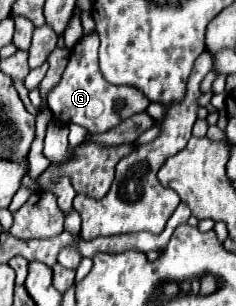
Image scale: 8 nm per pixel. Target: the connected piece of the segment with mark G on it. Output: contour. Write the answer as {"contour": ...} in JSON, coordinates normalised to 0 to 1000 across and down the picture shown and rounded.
{"contour":[[[407,95],[373,114],[356,114],[297,173],[288,193],[288,219],[263,239],[263,258],[246,265],[246,278],[203,304],[203,350],[229,369],[229,389],[254,402],[322,402],[347,408],[356,422],[373,422],[381,441],[398,435],[449,435],[466,422],[483,422],[492,408],[508,408],[525,389],[619,363],[636,343],[636,324],[576,284],[542,284],[542,278],[475,278],[458,271],[424,225],[415,225],[415,108]]]}

